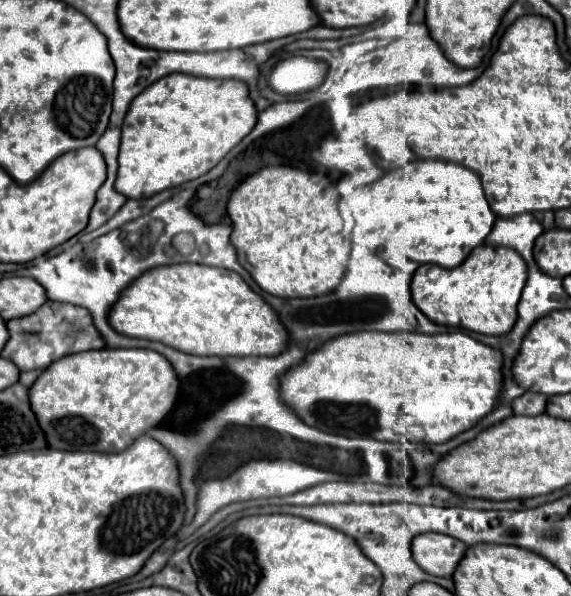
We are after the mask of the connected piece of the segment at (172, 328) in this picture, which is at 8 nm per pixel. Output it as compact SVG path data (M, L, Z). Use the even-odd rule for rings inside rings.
M195 263L161 265L139 275L111 307L109 325L121 335L159 341L191 355L279 355L287 345L287 331L275 311L235 271Z

